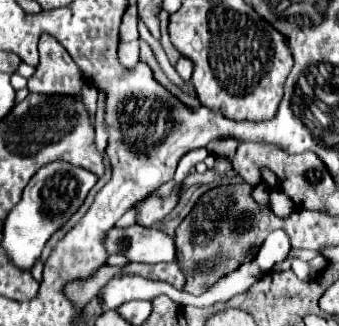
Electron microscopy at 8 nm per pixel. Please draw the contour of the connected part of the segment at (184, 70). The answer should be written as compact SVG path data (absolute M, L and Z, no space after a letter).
M181 56L181 58L177 60L177 64L175 64L175 70L177 70L177 74L179 74L185 82L189 82L189 80L191 80L191 72L193 72L193 62L191 62L189 58Z

